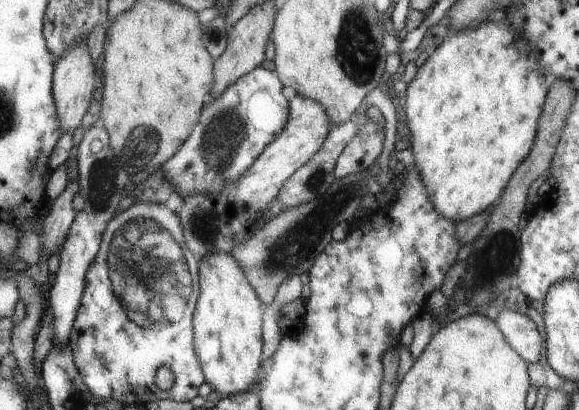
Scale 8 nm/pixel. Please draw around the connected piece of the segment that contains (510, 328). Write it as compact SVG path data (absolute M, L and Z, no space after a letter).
M506 310L499 312L493 321L515 353L518 353L527 363L538 361L541 337L529 317Z

